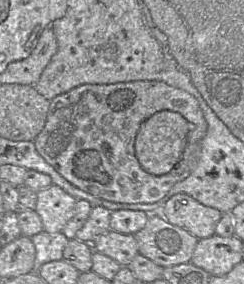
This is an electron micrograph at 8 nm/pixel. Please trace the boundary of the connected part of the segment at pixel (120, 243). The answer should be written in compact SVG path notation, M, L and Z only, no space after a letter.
M113 230L96 237L91 243L93 251L102 253L121 266L129 266L138 254L138 245L133 234L122 234Z

